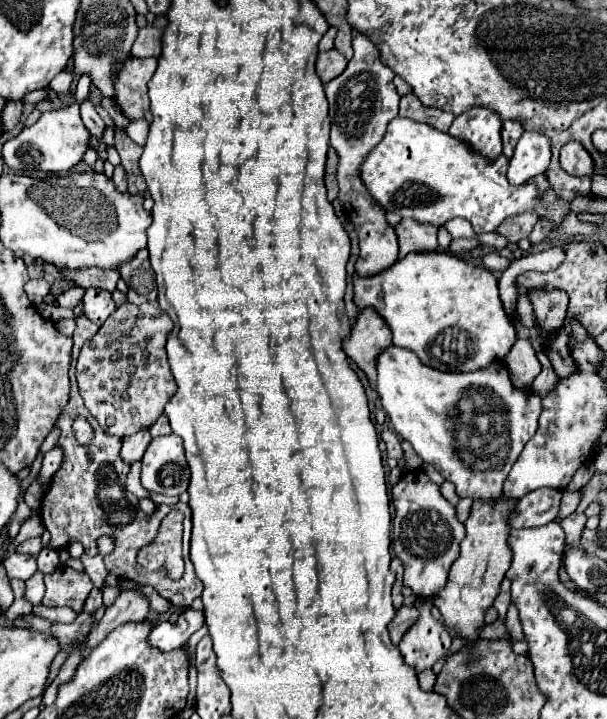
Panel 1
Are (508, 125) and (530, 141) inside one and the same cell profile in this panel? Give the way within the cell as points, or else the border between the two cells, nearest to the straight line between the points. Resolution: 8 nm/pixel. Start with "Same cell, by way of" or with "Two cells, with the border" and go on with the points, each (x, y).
Two cells, with the border (509, 159), (513, 157), (515, 148), (517, 147), (517, 142), (521, 139), (521, 136), (523, 135), (524, 131)

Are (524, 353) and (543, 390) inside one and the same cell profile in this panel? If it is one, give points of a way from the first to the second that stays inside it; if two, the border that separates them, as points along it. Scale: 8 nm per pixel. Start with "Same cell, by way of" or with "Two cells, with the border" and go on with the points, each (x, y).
Two cells, with the border (531, 390), (535, 378), (541, 372), (541, 363), (536, 355), (538, 349)

